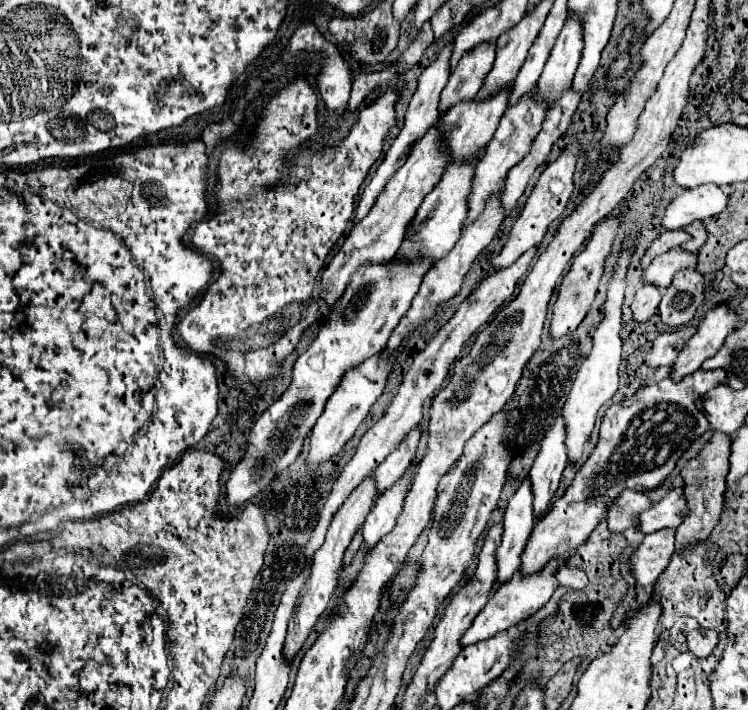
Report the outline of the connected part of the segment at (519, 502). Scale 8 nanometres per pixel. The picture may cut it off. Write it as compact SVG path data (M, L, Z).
M525 477L513 497L509 499L503 515L505 531L503 541L497 547L497 585L505 583L513 573L519 571L519 555L525 549L525 543L533 531L533 493L531 479Z

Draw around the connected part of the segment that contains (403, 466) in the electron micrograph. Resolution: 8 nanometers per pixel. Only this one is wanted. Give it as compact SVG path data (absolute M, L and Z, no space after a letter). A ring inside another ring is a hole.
M417 425L415 429L411 429L411 433L407 433L407 437L403 437L403 443L397 445L395 453L391 453L381 465L379 469L375 469L375 479L377 479L377 489L379 493L383 493L385 489L389 489L409 467L409 463L415 457L415 449L421 437L421 427Z

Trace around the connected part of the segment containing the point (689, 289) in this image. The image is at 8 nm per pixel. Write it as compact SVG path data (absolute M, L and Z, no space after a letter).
M683 269L675 273L673 283L665 289L659 303L659 317L671 329L689 323L703 303L703 275L695 269Z

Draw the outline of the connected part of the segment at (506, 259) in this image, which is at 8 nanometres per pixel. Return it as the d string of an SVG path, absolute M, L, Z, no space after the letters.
M573 143L573 145L569 145L565 149L565 153L555 163L547 165L547 169L541 173L539 181L535 183L535 187L533 187L533 191L531 191L531 195L529 195L529 199L527 199L527 203L525 203L519 219L511 227L511 231L507 235L507 241L505 241L501 253L489 261L489 269L481 273L479 281L483 281L485 277L489 277L489 273L493 273L493 271L499 271L499 269L509 267L527 249L539 245L541 239L543 239L543 235L545 235L545 231L547 231L547 227L549 227L549 223L555 221L555 219L559 219L563 215L565 205L567 205L567 201L569 201L569 197L573 193L573 173L575 173L575 163L579 159L579 153L581 153L579 145Z

